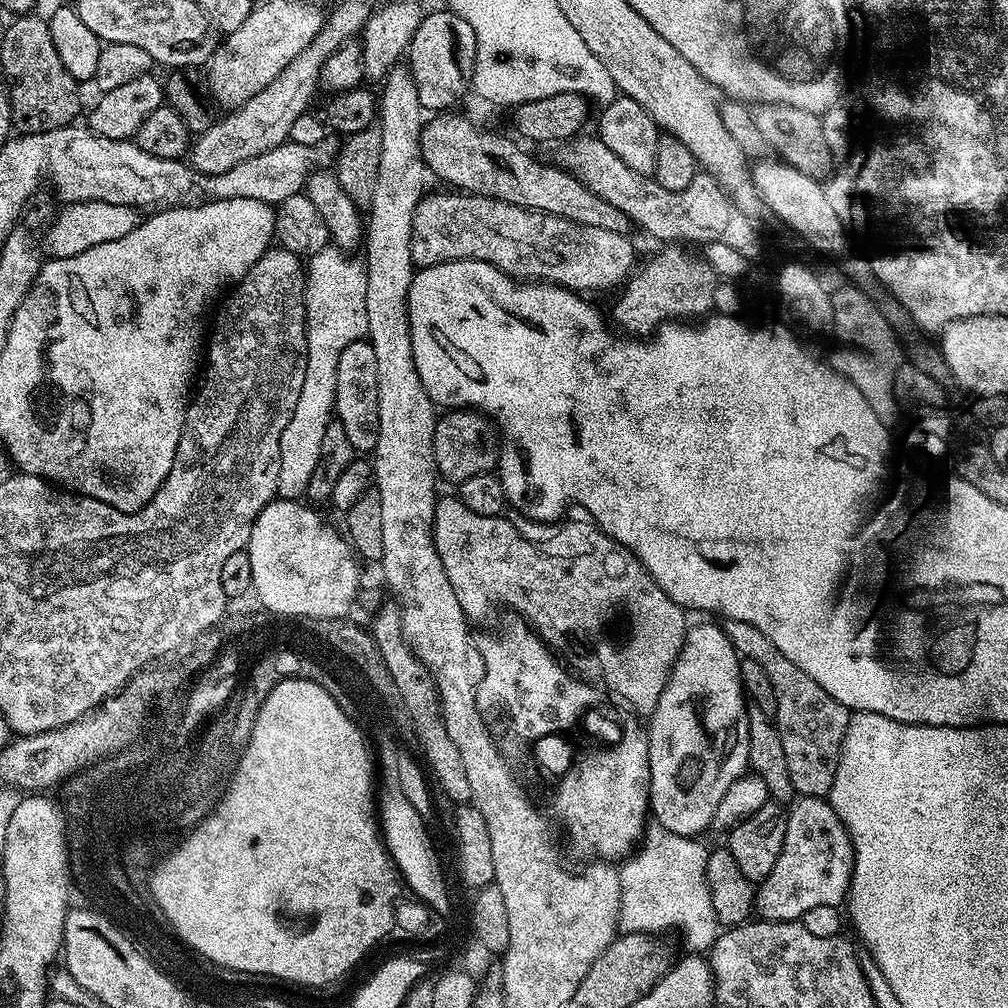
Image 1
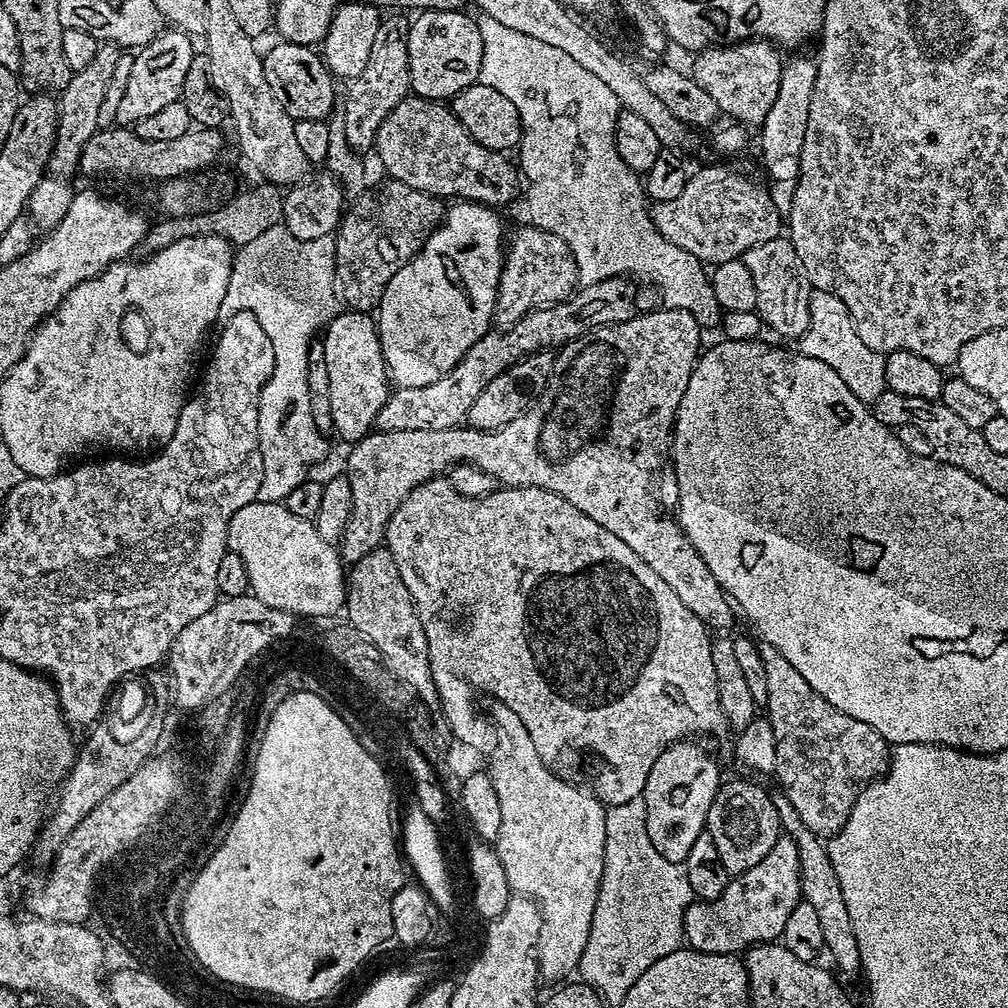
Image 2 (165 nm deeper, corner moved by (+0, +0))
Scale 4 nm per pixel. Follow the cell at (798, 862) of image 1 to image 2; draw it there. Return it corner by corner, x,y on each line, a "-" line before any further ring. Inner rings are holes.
782,834
770,854
766,854
758,866
750,866
741,876
731,877
718,898
696,900
688,905
684,915
684,940
695,952
727,956
743,953
754,944
779,941
790,913
801,900
798,850
791,836

